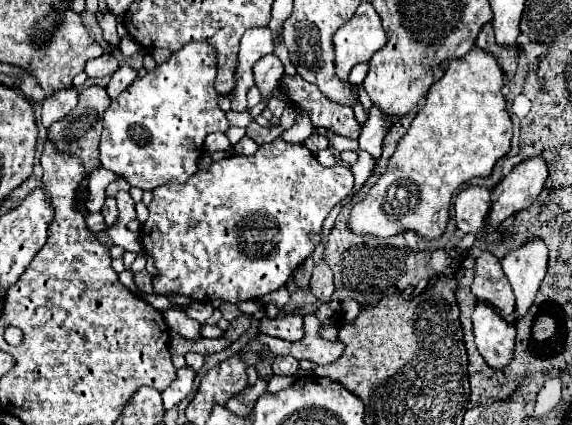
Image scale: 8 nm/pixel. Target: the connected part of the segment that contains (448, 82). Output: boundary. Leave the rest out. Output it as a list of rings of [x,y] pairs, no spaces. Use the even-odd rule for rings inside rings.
[[[473,49],[465,57],[449,61],[445,65],[445,75],[431,85],[423,109],[415,115],[411,127],[397,143],[385,173],[369,189],[367,197],[351,209],[347,227],[357,235],[393,237],[397,233],[415,231],[429,241],[439,239],[445,233],[451,197],[457,187],[469,183],[475,177],[489,177],[497,159],[505,157],[511,149],[511,117],[507,113],[507,103],[501,89],[503,71],[487,51]]]

